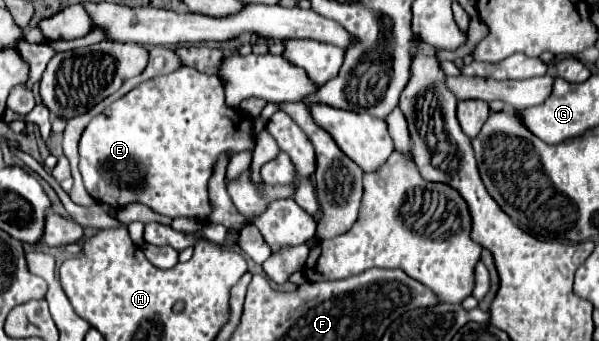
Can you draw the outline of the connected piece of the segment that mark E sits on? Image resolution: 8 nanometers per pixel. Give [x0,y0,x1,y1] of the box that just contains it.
[79,65,255,221]

